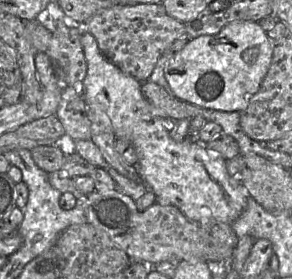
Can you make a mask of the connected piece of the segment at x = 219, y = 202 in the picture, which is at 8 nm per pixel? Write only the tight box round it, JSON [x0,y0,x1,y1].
[79,31,250,224]

